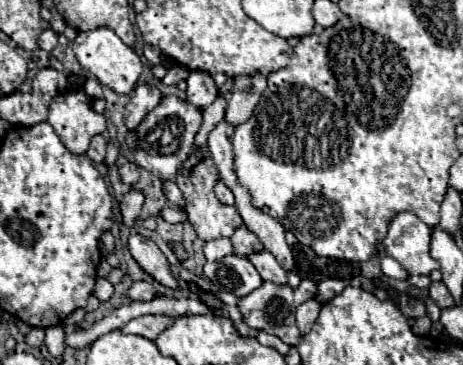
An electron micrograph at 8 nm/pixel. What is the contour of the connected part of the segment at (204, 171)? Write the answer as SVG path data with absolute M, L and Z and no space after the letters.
M206 147L198 149L196 155L188 157L188 161L184 163L184 167L182 167L182 171L176 179L176 185L180 187L180 191L184 193L184 199L186 199L188 219L194 225L198 237L204 239L204 241L212 241L212 239L218 239L218 237L230 237L234 233L234 229L244 225L236 207L228 207L228 205L224 205L216 199L216 195L212 191L216 179L220 179L220 177L216 175L216 165L212 163L212 157L208 155Z

